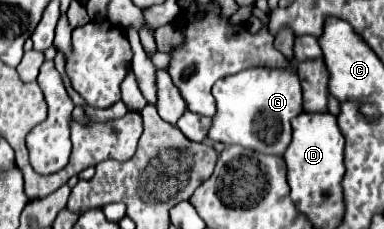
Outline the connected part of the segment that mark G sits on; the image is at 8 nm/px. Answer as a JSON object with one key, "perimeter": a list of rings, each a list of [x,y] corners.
{"perimeter":[[[249,67],[241,73],[219,79],[213,85],[217,113],[209,139],[225,145],[241,145],[265,155],[283,155],[291,143],[291,119],[303,111],[303,95],[297,73],[287,69]]]}

